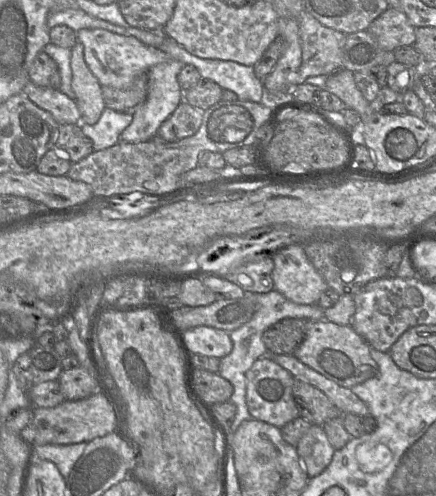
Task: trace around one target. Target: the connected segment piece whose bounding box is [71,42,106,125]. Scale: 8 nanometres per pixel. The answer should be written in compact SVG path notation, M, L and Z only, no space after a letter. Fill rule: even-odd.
M80 42L72 48L71 69L72 90L81 113L81 120L94 125L100 119L106 104L102 85L85 62L84 46Z

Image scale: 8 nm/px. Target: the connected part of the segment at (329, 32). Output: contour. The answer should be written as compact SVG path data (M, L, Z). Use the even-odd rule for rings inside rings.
M306 8L299 15L302 63L292 79L292 88L312 76L329 76L342 68L346 35L322 25Z

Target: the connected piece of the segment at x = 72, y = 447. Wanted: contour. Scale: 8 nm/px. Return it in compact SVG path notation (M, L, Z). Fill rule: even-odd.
M86 442L57 445L57 444L44 444L33 446L35 460L48 460L53 462L59 469L61 475L67 478L73 469L78 459L82 456Z

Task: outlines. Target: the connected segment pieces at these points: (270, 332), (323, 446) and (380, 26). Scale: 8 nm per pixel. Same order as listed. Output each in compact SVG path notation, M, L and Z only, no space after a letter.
M284 318L266 330L262 340L273 354L293 355L305 338L307 321L308 319Z
M314 424L295 448L309 478L321 474L329 466L335 452L323 427Z
M389 7L367 30L382 49L394 52L402 46L414 46L415 29L402 11Z

